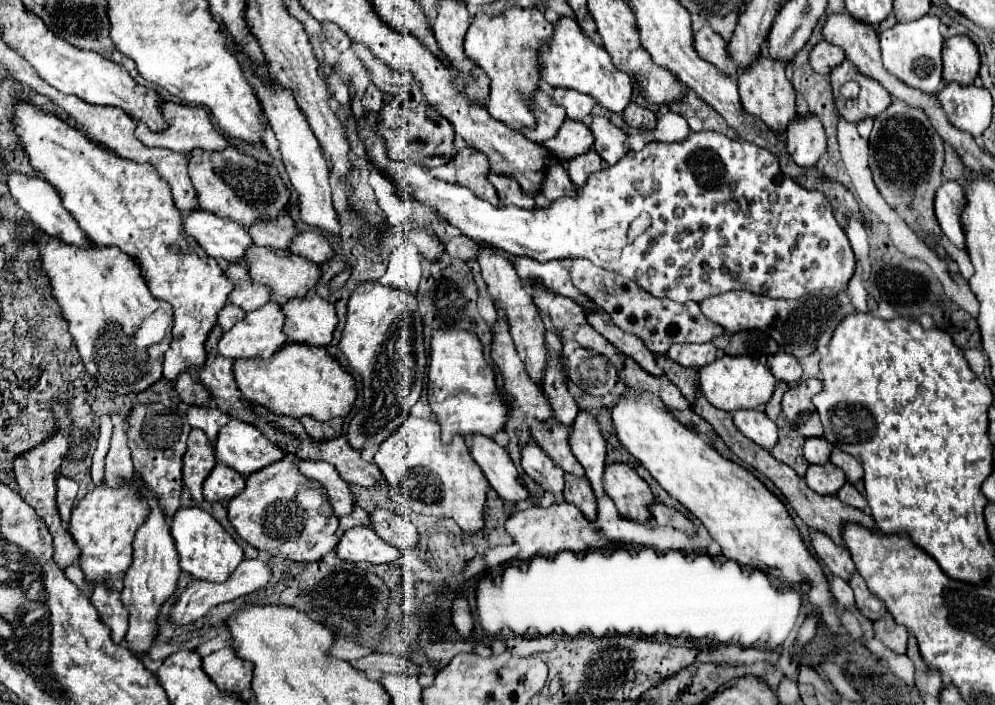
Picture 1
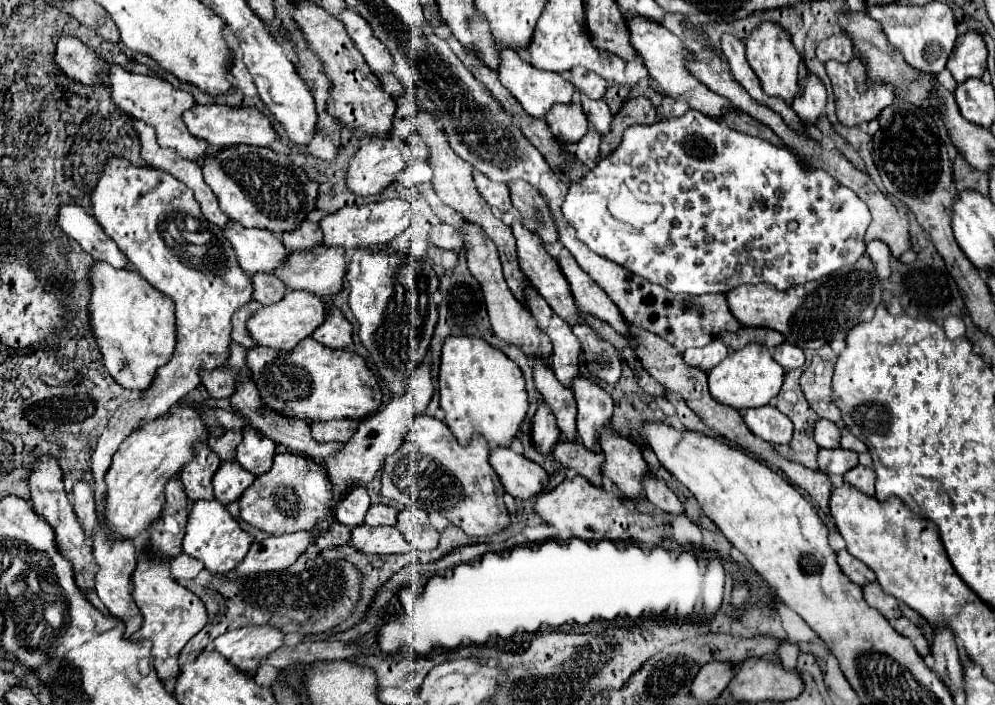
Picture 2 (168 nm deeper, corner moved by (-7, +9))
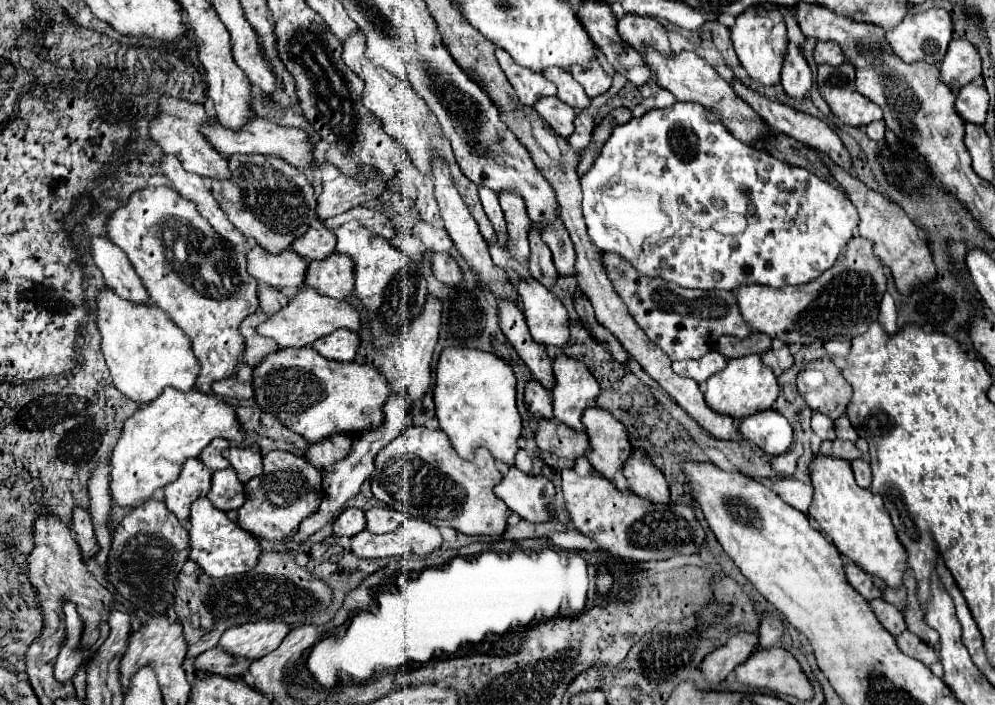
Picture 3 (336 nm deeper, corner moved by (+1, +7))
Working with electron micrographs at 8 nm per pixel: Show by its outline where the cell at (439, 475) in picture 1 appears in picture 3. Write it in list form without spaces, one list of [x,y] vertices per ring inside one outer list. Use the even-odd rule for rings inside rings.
[[[408,427],[392,443],[388,443],[386,449],[382,449],[376,455],[372,493],[388,507],[402,511],[408,517],[426,519],[436,527],[454,527],[456,531],[466,535],[498,537],[504,533],[506,519],[510,515],[510,509],[506,507],[506,503],[502,503],[502,499],[498,499],[492,491],[500,481],[502,481],[502,473],[496,467],[496,459],[492,459],[492,455],[486,449],[478,449],[476,457],[472,461],[466,461],[454,451],[450,439],[442,429],[432,431],[426,427]]]

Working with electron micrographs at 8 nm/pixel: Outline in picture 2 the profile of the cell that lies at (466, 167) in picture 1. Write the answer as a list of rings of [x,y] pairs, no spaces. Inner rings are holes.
[[[474,169],[474,181],[478,187],[478,193],[486,199],[486,203],[496,211],[496,213],[508,213],[512,209],[510,203],[510,193],[504,183],[494,183],[490,181],[484,173]]]

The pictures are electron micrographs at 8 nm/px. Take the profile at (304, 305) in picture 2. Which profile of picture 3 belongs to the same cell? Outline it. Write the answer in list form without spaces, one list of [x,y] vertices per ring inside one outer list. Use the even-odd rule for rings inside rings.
[[[304,287],[290,299],[290,303],[282,311],[278,311],[266,323],[262,323],[258,327],[258,333],[274,339],[280,347],[308,347],[316,339],[326,337],[326,335],[334,333],[336,329],[360,331],[362,329],[360,313],[346,301],[322,297],[312,287]]]

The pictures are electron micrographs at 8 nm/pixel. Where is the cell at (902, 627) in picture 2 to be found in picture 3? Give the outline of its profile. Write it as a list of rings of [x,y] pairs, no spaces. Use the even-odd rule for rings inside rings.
[[[904,631],[902,635],[896,637],[896,643],[900,647],[900,651],[904,651],[908,657],[914,657],[918,661],[922,661],[924,665],[934,665],[938,663],[938,653],[934,647],[926,645],[922,639],[914,637],[910,631]]]

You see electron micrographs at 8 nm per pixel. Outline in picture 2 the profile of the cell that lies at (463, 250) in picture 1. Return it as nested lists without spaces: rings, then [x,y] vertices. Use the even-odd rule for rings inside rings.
[[[436,225],[430,231],[430,241],[436,247],[450,249],[450,251],[460,251],[464,247],[464,241],[462,241],[460,233],[454,227],[450,227],[450,225]]]

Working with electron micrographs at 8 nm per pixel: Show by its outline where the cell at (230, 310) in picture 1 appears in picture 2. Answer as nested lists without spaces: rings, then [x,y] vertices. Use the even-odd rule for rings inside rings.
[[[250,301],[250,303],[242,305],[242,307],[234,313],[234,317],[232,317],[232,339],[238,341],[238,343],[240,343],[242,347],[246,347],[246,349],[250,349],[250,347],[256,345],[256,343],[250,339],[248,331],[246,331],[246,321],[248,321],[260,307],[262,307],[262,305],[260,305],[258,301]]]

